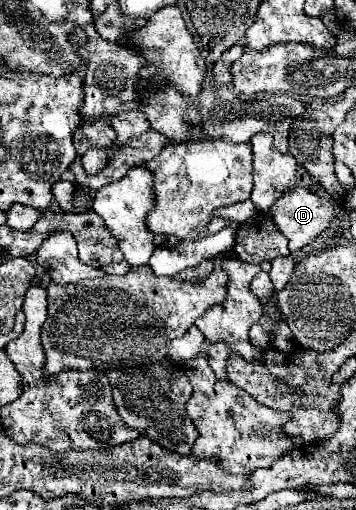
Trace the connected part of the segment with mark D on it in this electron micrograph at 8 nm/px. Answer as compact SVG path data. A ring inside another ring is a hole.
M297 187L289 193L285 193L281 199L275 201L275 205L271 207L271 215L275 225L279 227L279 231L289 239L289 251L295 253L299 249L303 249L305 245L309 245L321 231L325 231L331 223L331 215L339 213L339 205L333 203L331 199L321 199L319 195L311 193L309 189Z

